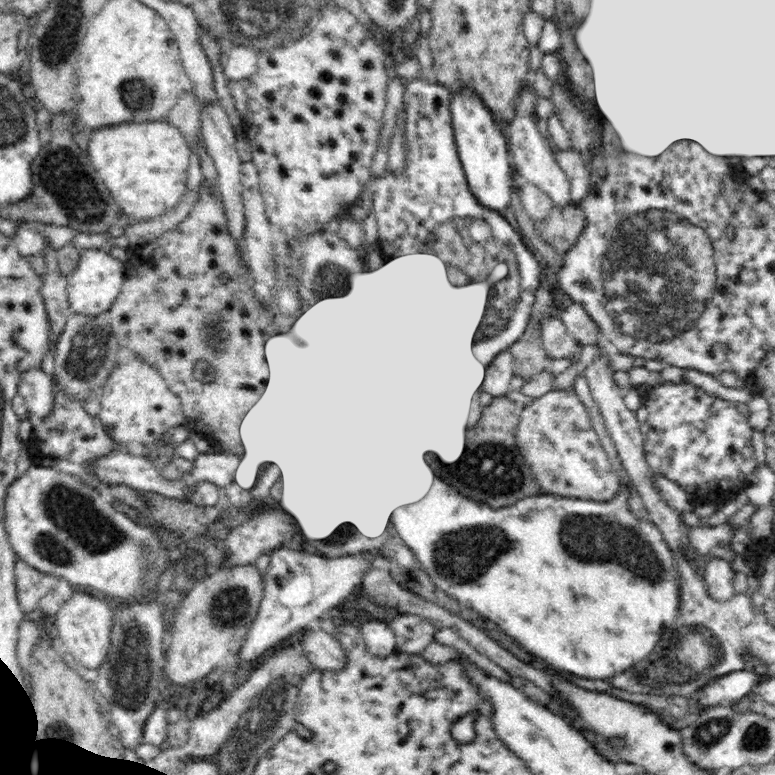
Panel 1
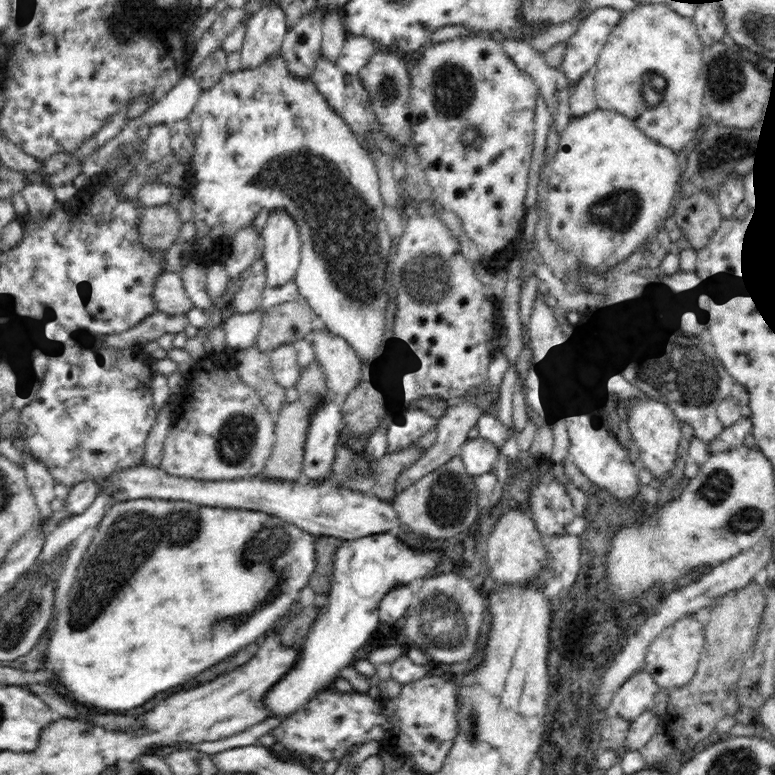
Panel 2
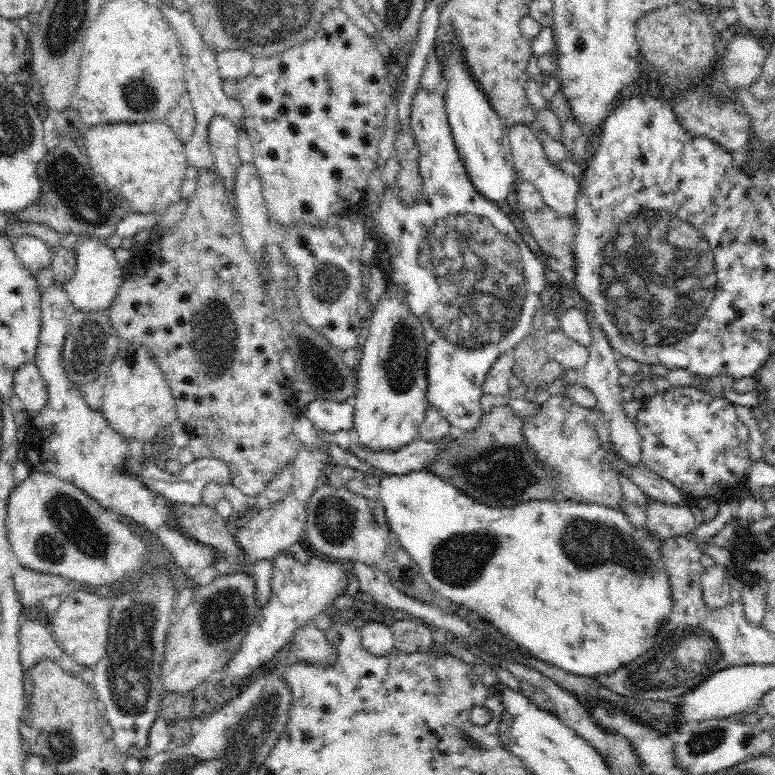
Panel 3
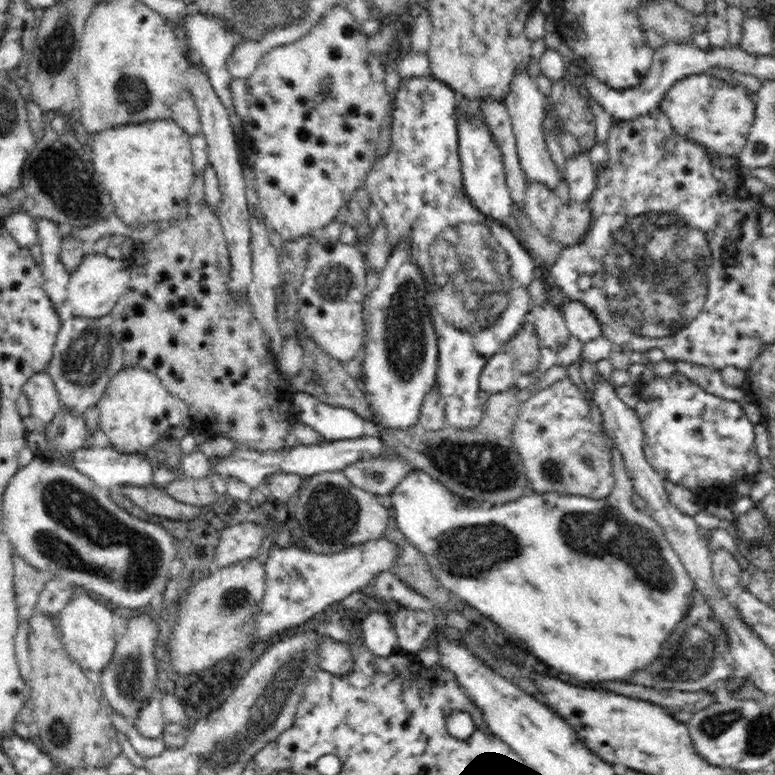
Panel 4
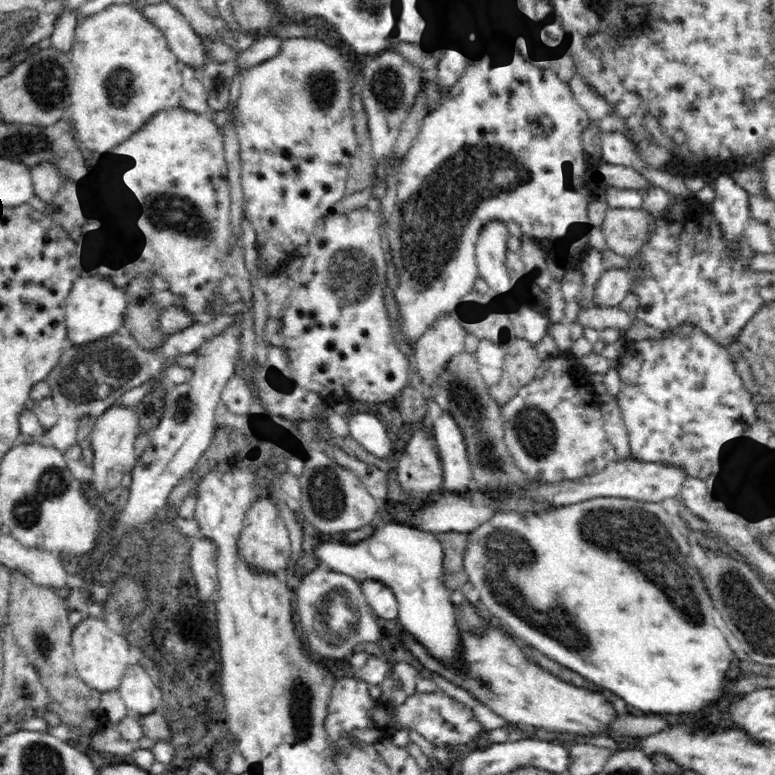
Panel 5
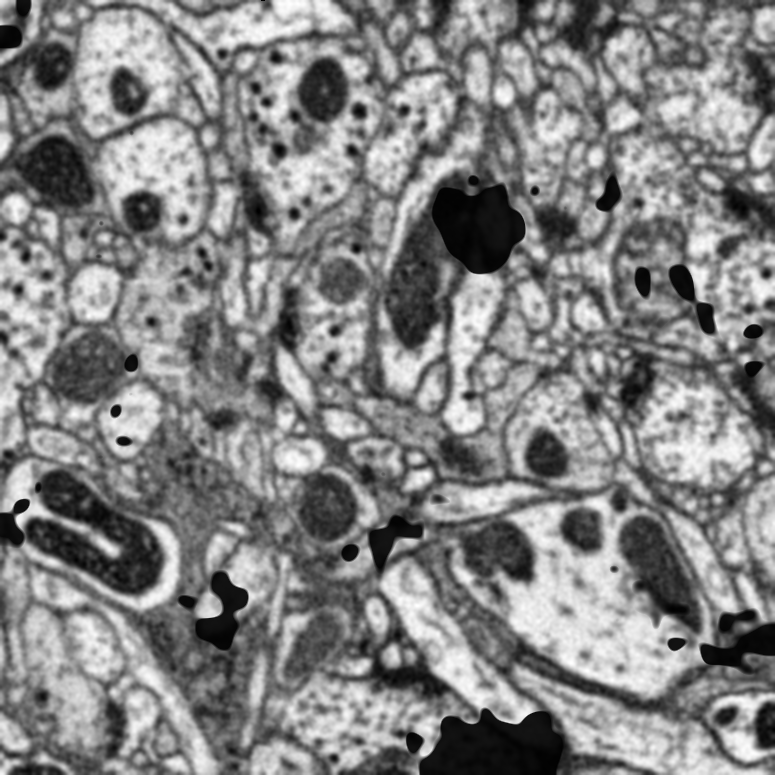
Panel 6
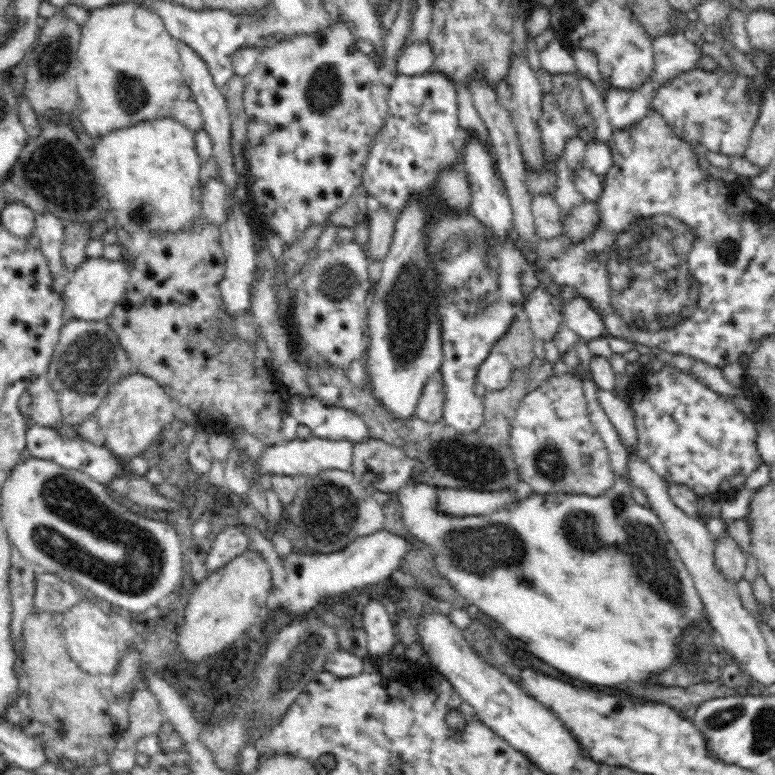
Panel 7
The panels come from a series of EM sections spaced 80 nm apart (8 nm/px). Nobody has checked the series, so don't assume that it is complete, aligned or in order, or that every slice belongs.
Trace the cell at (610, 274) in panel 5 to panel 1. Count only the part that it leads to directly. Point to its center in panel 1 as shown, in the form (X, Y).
(580, 325)

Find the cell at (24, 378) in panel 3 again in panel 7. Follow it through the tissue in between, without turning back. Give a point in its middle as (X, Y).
(46, 410)

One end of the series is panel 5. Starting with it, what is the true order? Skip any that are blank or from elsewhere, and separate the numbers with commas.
5, 2, 6, 7, 4, 1, 3

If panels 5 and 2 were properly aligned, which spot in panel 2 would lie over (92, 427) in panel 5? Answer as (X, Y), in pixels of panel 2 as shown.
(682, 427)

